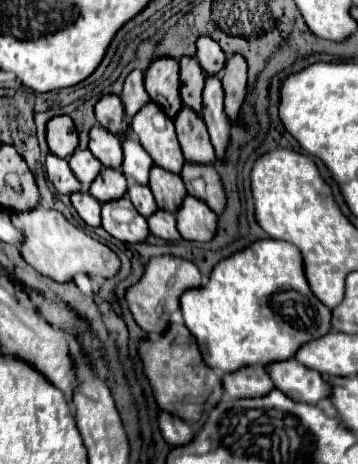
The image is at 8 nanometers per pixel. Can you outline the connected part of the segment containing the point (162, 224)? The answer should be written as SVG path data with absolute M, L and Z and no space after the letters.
M158 211L154 213L154 217L148 217L148 225L150 225L150 231L160 239L166 239L166 241L182 239L176 229L176 217L172 213Z

